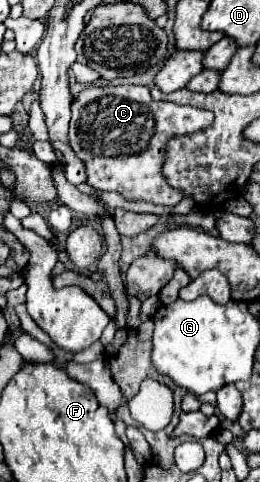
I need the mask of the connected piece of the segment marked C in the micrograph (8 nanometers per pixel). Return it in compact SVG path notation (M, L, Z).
M106 85L106 87L88 87L78 95L76 101L72 101L72 121L70 121L68 137L76 155L84 159L90 187L98 191L116 191L128 201L146 201L152 205L174 207L182 199L182 193L166 185L166 179L162 175L164 149L160 149L160 145L166 145L166 141L174 135L186 135L186 133L206 129L212 125L212 121L214 121L214 115L210 111L184 107L170 101L154 101L150 97L148 87Z

